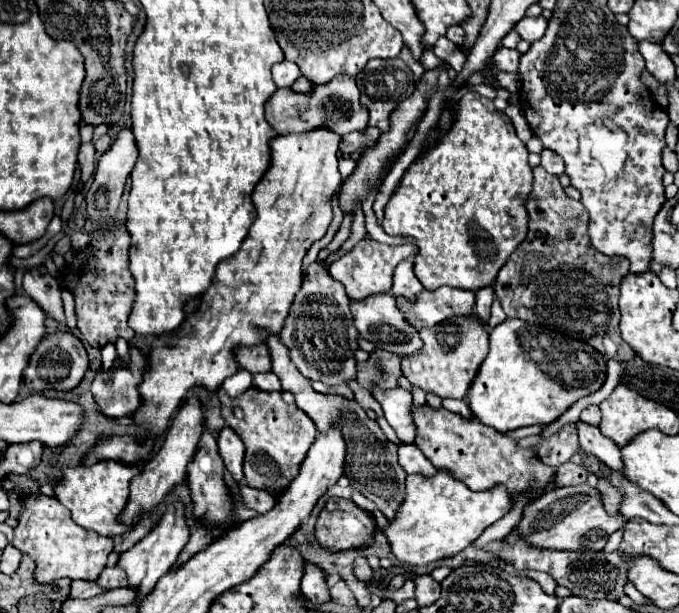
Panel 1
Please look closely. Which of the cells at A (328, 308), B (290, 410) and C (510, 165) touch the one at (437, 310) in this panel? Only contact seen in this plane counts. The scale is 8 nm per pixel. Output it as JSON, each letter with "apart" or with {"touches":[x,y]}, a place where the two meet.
{"A":"apart","B":"apart","C":{"touches":[449,285]}}

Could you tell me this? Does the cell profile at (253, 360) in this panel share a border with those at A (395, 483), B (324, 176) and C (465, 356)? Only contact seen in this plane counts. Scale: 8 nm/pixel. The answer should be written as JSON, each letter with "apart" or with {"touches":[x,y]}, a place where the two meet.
{"A":{"touches":[269,355]},"B":{"touches":[244,346]},"C":"apart"}

